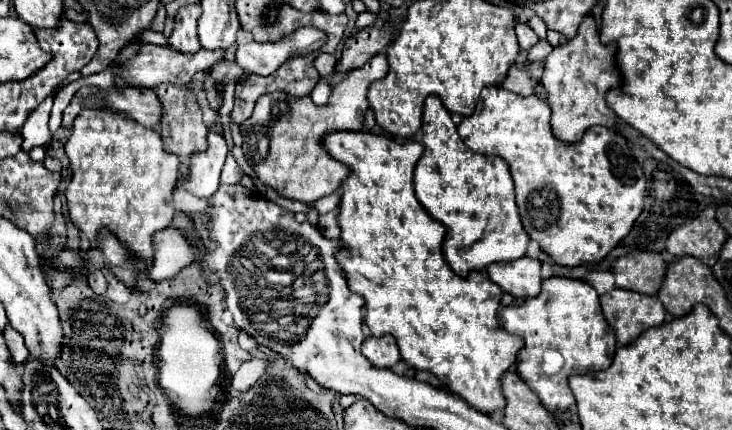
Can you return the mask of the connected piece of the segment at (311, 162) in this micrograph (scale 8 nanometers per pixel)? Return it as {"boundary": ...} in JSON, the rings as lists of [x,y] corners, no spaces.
{"boundary":[[[378,53],[366,65],[352,69],[344,81],[340,81],[326,105],[314,105],[310,97],[294,97],[284,91],[274,91],[256,101],[256,109],[240,133],[244,137],[244,155],[258,173],[258,179],[276,189],[280,195],[298,199],[302,203],[314,203],[316,199],[334,193],[342,181],[350,175],[350,167],[332,159],[324,149],[324,137],[334,131],[362,131],[364,115],[370,107],[366,89],[372,81],[384,79],[388,73],[386,53]]]}

